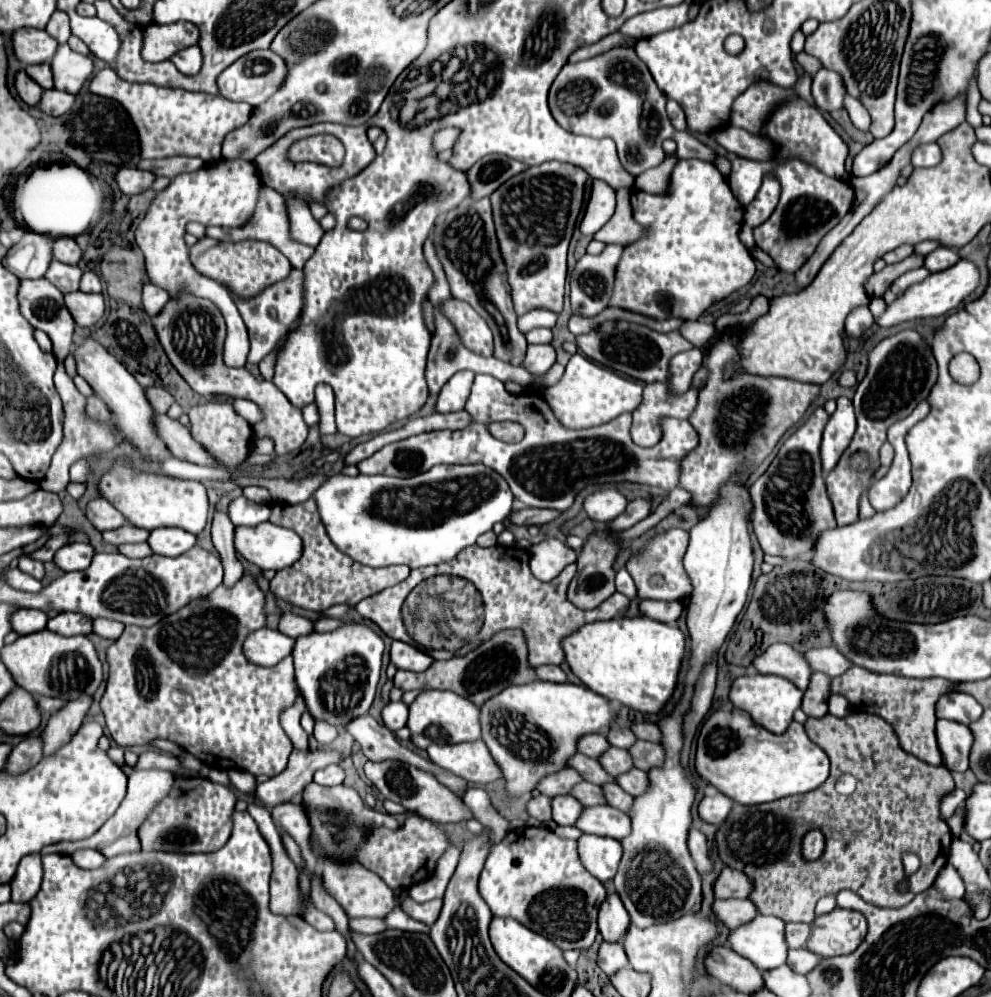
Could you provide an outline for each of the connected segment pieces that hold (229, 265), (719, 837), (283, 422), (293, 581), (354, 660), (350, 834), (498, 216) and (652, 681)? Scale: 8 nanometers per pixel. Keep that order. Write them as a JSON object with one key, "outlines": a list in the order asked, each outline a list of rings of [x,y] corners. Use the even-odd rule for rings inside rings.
{"outlines":[[[[205,236],[195,246],[189,248],[189,254],[191,254],[191,264],[199,274],[213,278],[217,282],[225,282],[241,298],[251,298],[263,292],[263,288],[287,278],[287,274],[291,272],[289,260],[279,250],[275,250],[275,246],[259,240],[219,242],[215,238]]],[[[851,712],[851,714],[843,716],[843,718],[837,718],[837,716],[831,716],[831,714],[827,714],[827,716],[823,716],[823,718],[807,718],[805,730],[807,730],[807,736],[809,736],[817,746],[821,746],[821,748],[827,752],[829,760],[831,760],[831,774],[829,774],[827,782],[823,782],[823,786],[819,786],[819,790],[815,790],[815,792],[807,792],[807,794],[801,794],[801,796],[787,796],[787,798],[769,802],[769,804],[757,804],[757,806],[735,804],[733,810],[731,810],[731,816],[727,816],[725,822],[723,822],[723,824],[717,828],[717,832],[715,832],[715,846],[717,846],[719,858],[721,858],[729,868],[739,870],[739,872],[743,872],[743,874],[747,874],[747,876],[751,878],[753,890],[751,890],[751,894],[749,894],[749,900],[755,902],[755,908],[759,910],[759,914],[773,914],[773,916],[781,918],[783,922],[807,922],[807,924],[809,924],[809,922],[813,920],[813,912],[815,912],[817,900],[819,900],[821,896],[829,894],[829,892],[835,892],[835,894],[837,894],[841,888],[849,888],[849,890],[857,892],[865,902],[875,904],[875,906],[881,906],[881,908],[901,908],[901,906],[909,904],[909,902],[915,898],[915,894],[925,892],[925,890],[935,882],[939,870],[947,864],[947,860],[939,860],[939,856],[941,856],[941,858],[947,858],[947,856],[949,856],[951,830],[949,830],[949,826],[947,826],[947,824],[941,820],[941,816],[939,816],[939,800],[941,800],[947,792],[951,792],[951,790],[955,788],[953,778],[951,778],[951,772],[945,770],[945,766],[931,766],[931,764],[921,762],[919,758],[915,758],[915,756],[903,752],[901,746],[899,746],[897,736],[895,736],[895,732],[891,730],[891,726],[889,726],[883,718],[879,718],[879,716],[875,716],[875,714]],[[817,824],[821,826],[821,830],[823,830],[823,834],[825,834],[825,852],[823,852],[823,856],[817,858],[815,862],[807,862],[807,860],[803,860],[803,856],[801,856],[801,840],[803,840],[805,832],[817,828]],[[905,852],[913,852],[913,854],[917,854],[919,860],[921,860],[919,870],[917,870],[915,874],[911,874],[911,876],[907,876],[905,870],[903,870],[903,854],[905,854]],[[901,882],[907,884],[905,890],[899,888]]],[[[185,294],[179,300],[167,302],[163,312],[151,318],[151,322],[169,362],[197,394],[225,394],[231,398],[245,398],[255,402],[263,412],[263,418],[251,426],[255,430],[255,440],[269,438],[275,446],[277,456],[301,448],[307,438],[307,424],[303,422],[301,410],[287,402],[283,392],[279,392],[273,382],[255,380],[245,368],[229,368],[223,364],[221,356],[225,342],[225,320],[219,314],[217,306],[213,306],[209,300]]],[[[309,498],[299,504],[273,502],[269,506],[271,506],[269,522],[295,530],[303,540],[303,556],[287,570],[277,570],[275,578],[269,582],[269,590],[275,594],[275,598],[295,604],[299,608],[315,610],[315,612],[321,612],[333,604],[347,604],[349,608],[353,608],[363,598],[377,594],[389,586],[395,586],[409,576],[407,566],[371,568],[371,566],[363,566],[363,564],[351,560],[347,554],[343,554],[331,542],[329,534],[327,534],[323,522],[319,518],[315,498]]],[[[347,620],[331,632],[311,632],[295,638],[295,682],[303,692],[307,710],[315,720],[325,720],[337,728],[367,714],[381,672],[383,640],[363,622]]],[[[311,782],[303,790],[303,806],[305,806],[307,816],[311,820],[313,850],[317,854],[327,854],[327,856],[341,858],[341,860],[355,858],[355,848],[359,844],[363,844],[365,834],[373,826],[387,826],[387,828],[393,828],[393,830],[399,826],[395,816],[369,808],[353,788],[347,788],[343,784],[335,786],[335,788],[323,788],[323,786]]],[[[545,162],[509,178],[491,194],[495,232],[503,262],[507,262],[507,282],[517,316],[533,308],[547,308],[555,314],[563,310],[567,248],[583,204],[583,186],[587,178],[589,176],[577,166]]],[[[625,616],[605,622],[591,622],[561,642],[565,662],[571,672],[593,692],[619,704],[655,714],[671,698],[681,658],[685,654],[685,636],[679,628],[651,620],[647,616]]]]}

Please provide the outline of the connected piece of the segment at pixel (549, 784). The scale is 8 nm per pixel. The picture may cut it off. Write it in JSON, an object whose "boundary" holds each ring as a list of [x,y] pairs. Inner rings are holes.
{"boundary":[[[567,768],[567,770],[559,770],[559,774],[549,774],[547,778],[543,778],[537,790],[547,796],[559,796],[559,794],[569,794],[571,788],[579,782],[583,782],[583,778],[573,768]]]}

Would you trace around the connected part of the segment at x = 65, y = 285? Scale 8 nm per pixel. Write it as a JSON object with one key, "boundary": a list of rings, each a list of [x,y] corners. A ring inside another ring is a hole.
{"boundary":[[[51,262],[51,266],[47,268],[47,280],[53,286],[59,286],[59,290],[63,292],[75,292],[79,288],[79,280],[81,280],[81,270],[79,266],[71,266],[71,264],[61,264],[61,262]]]}

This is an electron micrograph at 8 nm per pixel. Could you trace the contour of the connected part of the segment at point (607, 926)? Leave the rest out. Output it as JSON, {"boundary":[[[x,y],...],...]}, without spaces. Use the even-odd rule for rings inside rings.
{"boundary":[[[607,894],[603,906],[599,908],[597,922],[599,922],[599,932],[607,942],[619,942],[623,938],[631,920],[617,894]]]}

